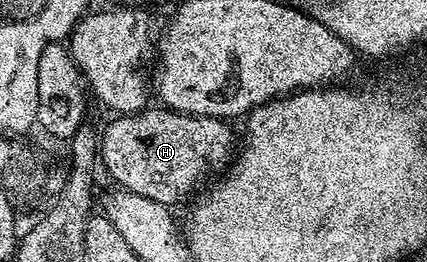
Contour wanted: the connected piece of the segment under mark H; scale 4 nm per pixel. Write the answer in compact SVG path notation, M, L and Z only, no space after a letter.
M148 107L138 113L115 115L110 119L112 121L107 126L102 126L100 135L102 158L109 167L109 175L116 180L118 188L145 195L145 199L153 199L168 207L175 207L187 196L190 198L196 192L195 184L206 173L222 174L230 166L237 149L237 133L227 126L230 124L226 120L218 117L191 117L166 107Z

